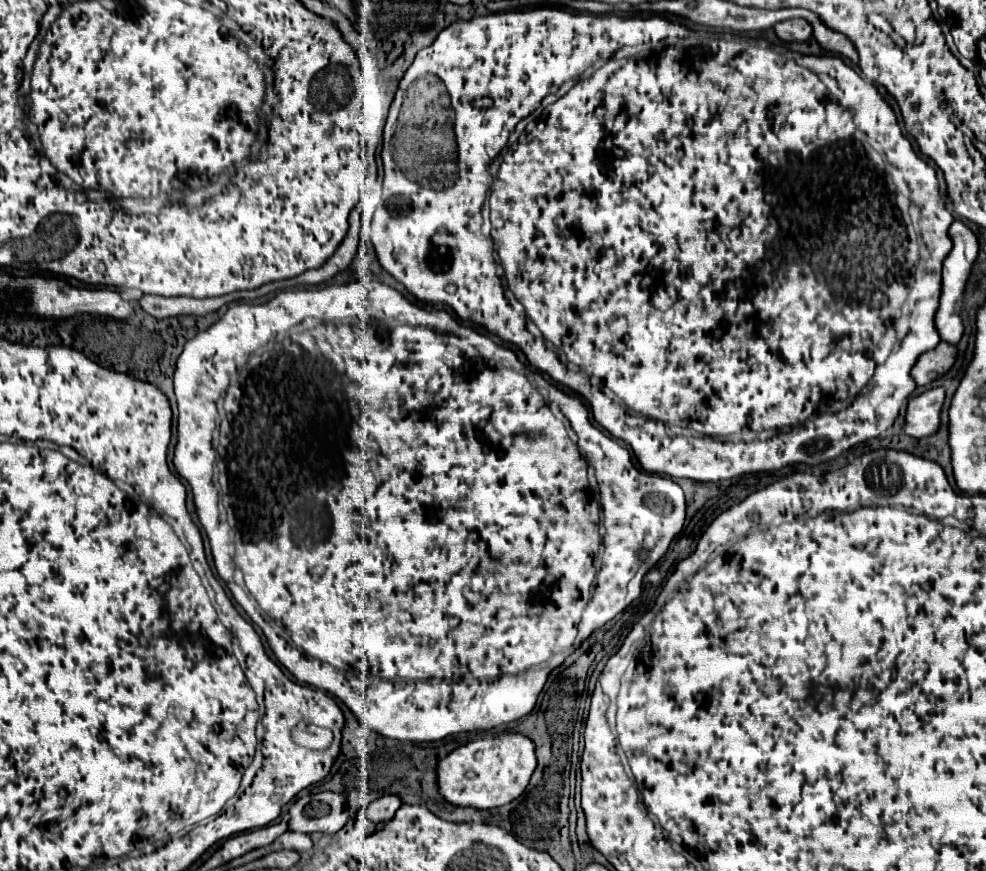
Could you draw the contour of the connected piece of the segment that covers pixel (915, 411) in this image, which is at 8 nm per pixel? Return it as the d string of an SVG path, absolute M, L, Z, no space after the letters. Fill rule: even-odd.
M944 386L930 388L918 394L916 398L910 398L904 432L914 438L924 438L934 434L940 428L940 412L944 406L944 398L946 398Z

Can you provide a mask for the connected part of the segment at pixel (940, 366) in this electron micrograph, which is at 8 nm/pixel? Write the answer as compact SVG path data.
M940 342L934 350L924 352L918 358L916 366L912 368L912 376L914 376L916 384L926 386L926 384L930 384L930 380L944 376L956 362L956 356L958 356L958 348L948 342Z

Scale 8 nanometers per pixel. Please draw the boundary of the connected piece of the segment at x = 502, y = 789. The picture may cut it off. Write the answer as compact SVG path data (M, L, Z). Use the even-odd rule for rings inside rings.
M500 732L492 738L480 738L461 745L454 752L450 752L444 760L438 762L438 786L442 796L456 804L456 806L472 806L478 810L490 810L500 804L508 804L510 800L518 798L524 788L528 786L528 780L536 768L536 756L534 756L534 742L520 734L520 732Z

